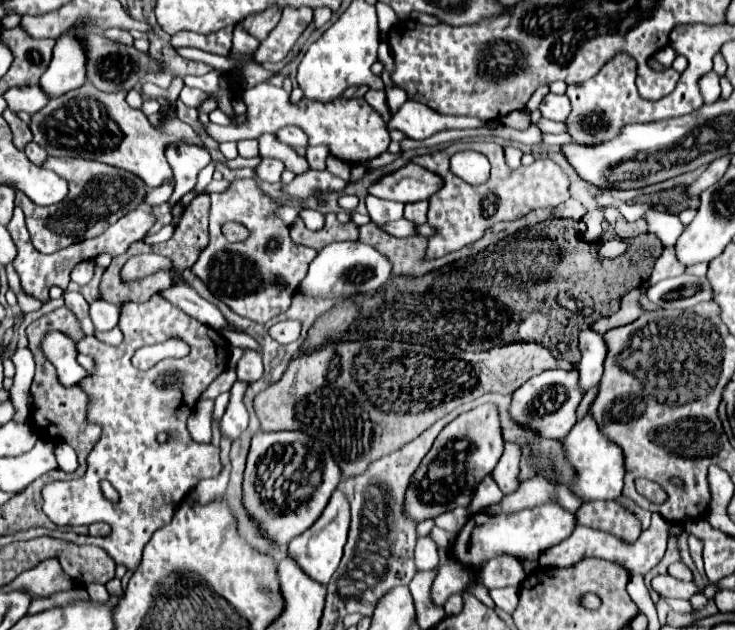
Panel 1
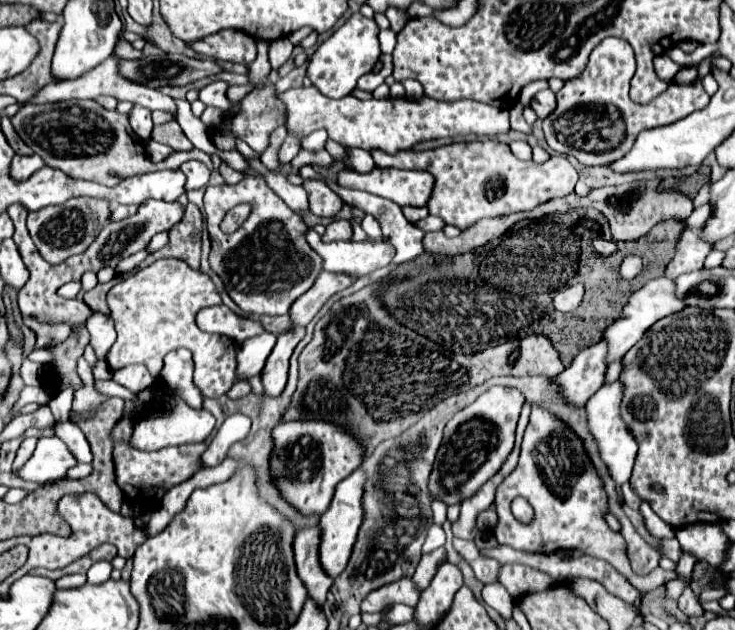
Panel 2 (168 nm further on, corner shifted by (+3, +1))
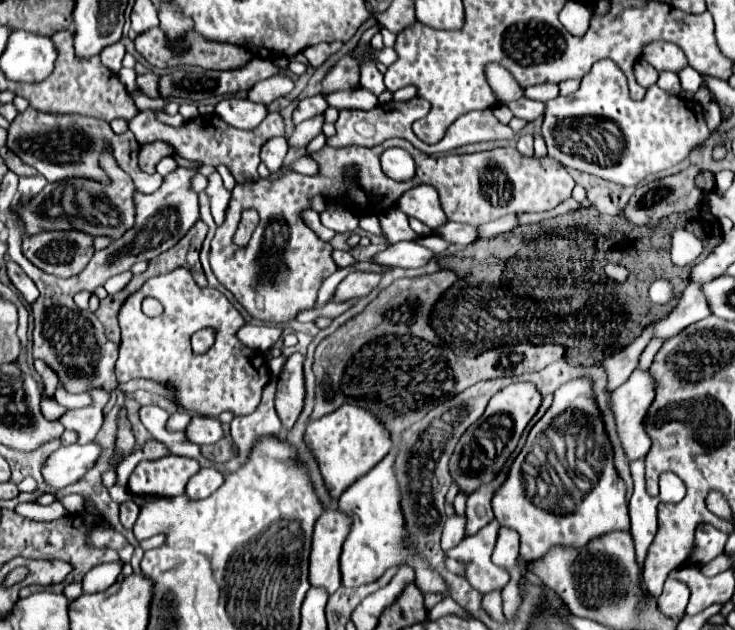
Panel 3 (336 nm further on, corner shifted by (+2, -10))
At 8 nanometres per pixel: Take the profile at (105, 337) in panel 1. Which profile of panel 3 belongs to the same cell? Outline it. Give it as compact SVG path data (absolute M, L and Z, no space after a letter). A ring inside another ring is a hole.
M94 388L90 391L92 396L92 406L88 408L80 408L80 410L68 410L60 422L64 424L66 430L74 430L78 432L77 443L85 445L96 436L96 432L102 428L102 422L104 422L103 408L109 401L110 395L99 388Z

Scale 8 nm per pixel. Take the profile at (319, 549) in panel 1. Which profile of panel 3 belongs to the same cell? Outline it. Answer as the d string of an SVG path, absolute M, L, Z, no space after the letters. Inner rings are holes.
M400 440L388 452L386 458L382 458L358 482L348 486L338 500L340 510L346 512L354 520L352 532L346 538L344 548L342 548L342 556L340 556L342 584L348 588L370 584L370 582L376 582L388 568L410 566L414 570L415 585L420 588L422 593L434 592L434 594L446 596L446 594L450 594L450 586L430 566L430 562L424 556L416 554L418 548L410 540L410 534L408 534L406 518L402 514L402 504L400 504L400 484L396 480L396 472L394 472L394 460L398 456L398 450L400 450ZM426 570L428 570L428 578L424 578Z

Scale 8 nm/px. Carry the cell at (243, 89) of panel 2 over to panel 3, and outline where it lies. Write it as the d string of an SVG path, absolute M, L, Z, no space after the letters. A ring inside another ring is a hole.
M274 76L274 78L268 78L268 80L258 82L258 84L248 92L248 98L250 98L252 102L270 104L272 100L278 100L278 98L286 96L290 90L292 90L292 80L290 80L290 78L286 78L286 76Z

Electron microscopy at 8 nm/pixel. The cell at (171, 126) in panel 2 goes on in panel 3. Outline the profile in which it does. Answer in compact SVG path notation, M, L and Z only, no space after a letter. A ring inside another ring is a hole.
M150 142L150 144L144 144L140 148L140 168L148 174L154 174L156 172L156 164L160 162L160 158L164 156L172 156L172 150L166 142Z

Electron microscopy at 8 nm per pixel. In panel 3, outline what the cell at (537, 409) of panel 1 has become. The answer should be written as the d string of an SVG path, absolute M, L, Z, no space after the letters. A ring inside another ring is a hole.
M648 326L648 328L642 332L642 336L638 336L628 348L624 348L622 352L616 352L616 354L608 356L608 358L602 362L602 366L604 366L606 372L608 372L608 390L610 390L610 392L616 390L618 386L622 386L622 384L630 378L630 374L638 368L640 354L642 354L644 348L650 344L652 334L654 334L654 330L652 330L652 326Z

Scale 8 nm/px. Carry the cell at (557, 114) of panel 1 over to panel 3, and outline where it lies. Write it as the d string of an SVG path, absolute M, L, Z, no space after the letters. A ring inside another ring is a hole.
M524 96L510 102L508 108L512 110L514 116L518 116L522 120L534 120L534 118L544 114L544 104L542 102L536 102L536 100L530 100L530 98L524 98Z

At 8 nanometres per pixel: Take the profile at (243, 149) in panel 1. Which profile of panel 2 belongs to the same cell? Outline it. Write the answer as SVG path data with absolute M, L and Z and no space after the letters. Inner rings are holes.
M247 157L245 159L247 163L249 163L249 167L251 169L255 169L257 173L261 173L263 177L265 177L265 181L267 181L267 185L293 209L293 211L299 211L299 209L307 209L307 193L305 193L305 189L301 187L301 185L293 185L293 183L289 183L283 175L277 175L277 173L269 173L263 165L261 165L261 161L259 161L259 157Z

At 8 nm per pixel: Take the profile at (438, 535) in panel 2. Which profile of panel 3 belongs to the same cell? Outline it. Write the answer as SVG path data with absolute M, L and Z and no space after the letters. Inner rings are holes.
M458 514L448 516L444 524L444 532L442 532L442 550L446 552L454 548L464 538L466 538L466 516L458 516Z

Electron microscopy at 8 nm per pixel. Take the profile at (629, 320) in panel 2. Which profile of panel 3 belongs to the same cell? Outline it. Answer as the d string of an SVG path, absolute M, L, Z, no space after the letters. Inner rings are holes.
M702 282L690 284L678 298L678 306L660 322L656 322L656 338L670 338L682 332L682 328L696 324L698 320L710 316L710 306L702 292Z

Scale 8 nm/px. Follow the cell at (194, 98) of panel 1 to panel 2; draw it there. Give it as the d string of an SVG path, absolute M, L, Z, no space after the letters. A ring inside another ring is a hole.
M213 81L209 85L205 85L201 91L199 91L199 101L203 101L205 105L211 105L211 107L219 107L223 111L231 109L231 103L227 101L225 97L225 91L227 91L227 83L225 81Z

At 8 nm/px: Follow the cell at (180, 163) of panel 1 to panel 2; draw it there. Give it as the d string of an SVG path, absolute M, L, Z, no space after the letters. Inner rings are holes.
M187 161L185 165L181 165L181 171L185 173L187 181L185 181L185 191L191 191L191 189L199 189L203 185L207 185L209 181L209 175L211 171L201 163L201 161Z

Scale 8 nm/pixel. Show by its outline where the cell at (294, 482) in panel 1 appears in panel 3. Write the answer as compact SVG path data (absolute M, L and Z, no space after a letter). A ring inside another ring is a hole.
M344 404L330 416L314 420L306 428L306 442L312 448L320 464L324 482L334 498L338 498L360 476L370 472L394 446L392 434L372 412L366 412L364 408L350 406L350 404Z

